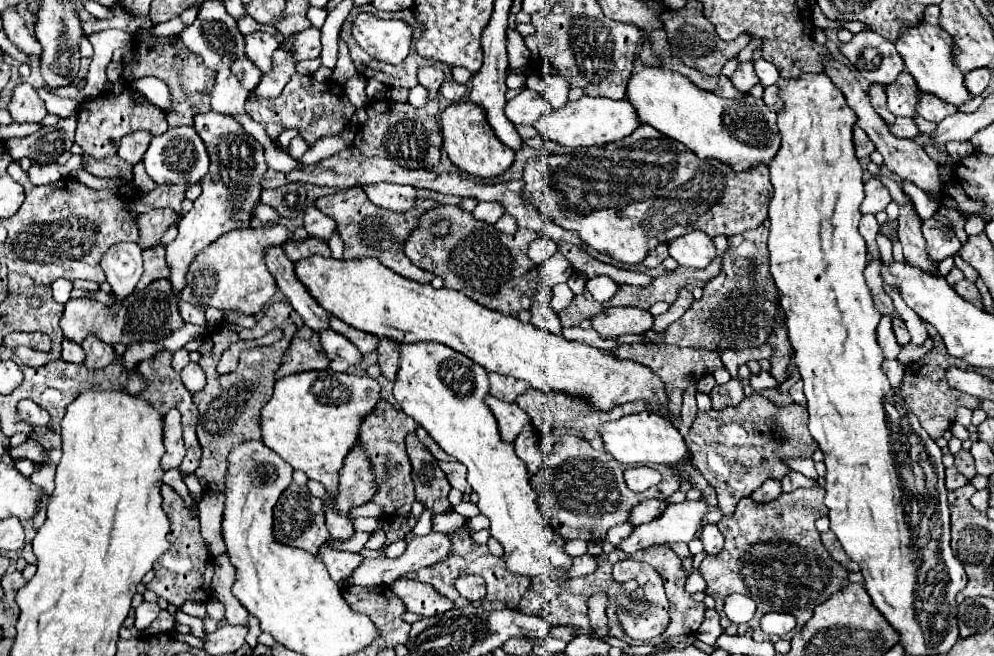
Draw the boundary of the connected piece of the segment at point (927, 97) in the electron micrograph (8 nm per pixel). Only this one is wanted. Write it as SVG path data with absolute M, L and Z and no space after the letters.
M920 94L916 112L918 112L918 116L926 118L928 122L936 122L936 124L938 124L938 122L942 122L946 116L954 114L954 112L956 112L956 106L940 100L940 98L934 96L934 94Z

